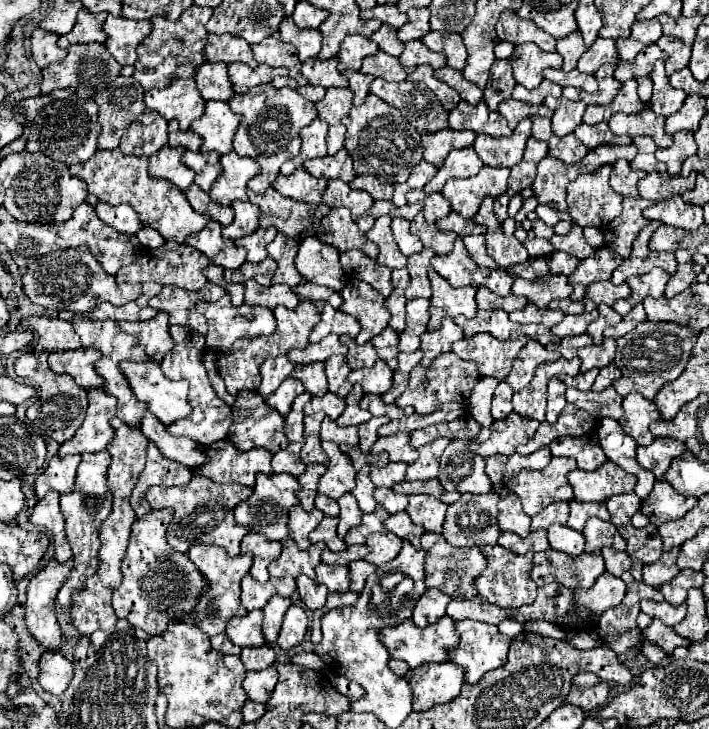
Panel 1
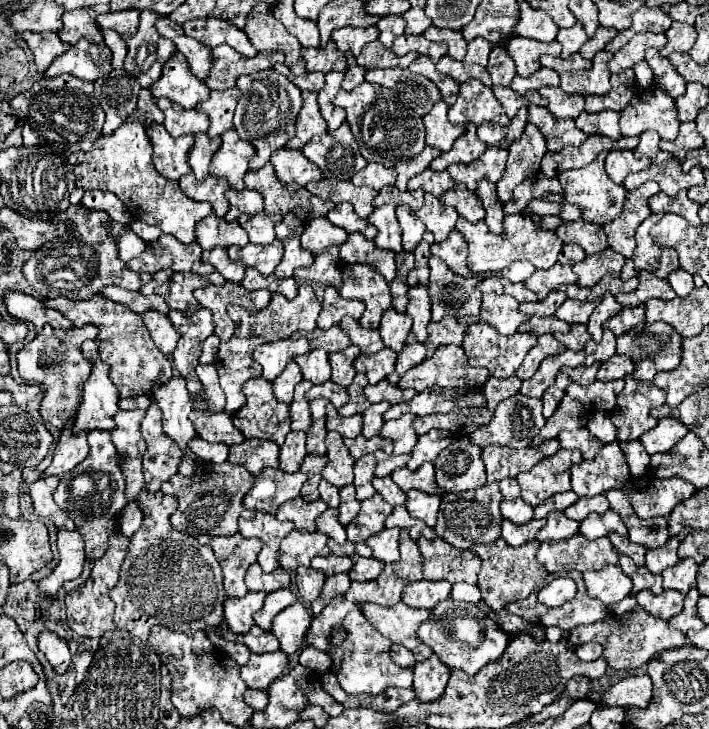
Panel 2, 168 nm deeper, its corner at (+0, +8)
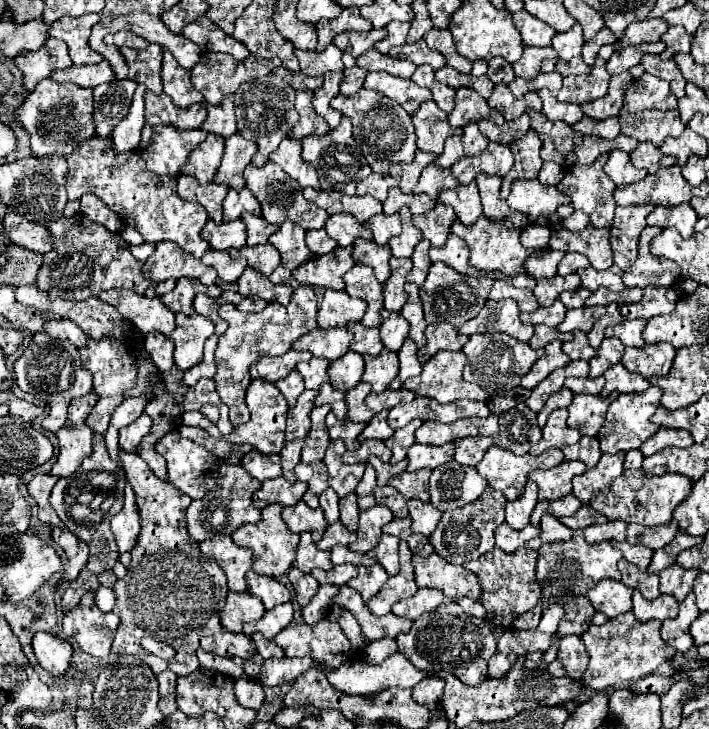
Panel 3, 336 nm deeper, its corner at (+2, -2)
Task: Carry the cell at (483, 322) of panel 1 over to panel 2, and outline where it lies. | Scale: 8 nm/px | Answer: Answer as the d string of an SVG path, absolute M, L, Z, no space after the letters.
M484 294L482 310L478 316L468 316L466 324L474 322L488 322L492 324L500 334L516 334L518 326L528 322L528 316L524 316L518 308L518 300L508 294Z

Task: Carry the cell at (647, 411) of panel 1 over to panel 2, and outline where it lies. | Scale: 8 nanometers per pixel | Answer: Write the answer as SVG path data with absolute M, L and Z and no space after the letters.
M632 374L626 376L624 382L624 390L618 394L618 404L608 414L612 424L618 428L618 442L638 440L644 432L652 430L658 420L650 416L650 410L666 402L664 390L660 390L652 382L636 380Z

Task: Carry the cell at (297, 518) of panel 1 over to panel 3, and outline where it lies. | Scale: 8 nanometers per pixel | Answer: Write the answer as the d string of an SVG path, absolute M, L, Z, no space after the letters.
M300 500L300 504L296 504L294 508L284 508L282 520L286 522L286 526L292 532L298 532L298 534L310 532L314 536L316 544L318 544L318 540L322 540L322 532L326 530L324 512L320 508L316 508L316 510L308 508L304 500Z

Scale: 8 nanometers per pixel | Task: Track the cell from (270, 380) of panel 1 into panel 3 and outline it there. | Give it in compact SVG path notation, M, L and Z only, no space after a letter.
M288 350L284 356L258 360L254 366L250 366L250 376L274 382L278 378L284 378L290 370L294 370L296 364L298 364L298 352L296 350Z

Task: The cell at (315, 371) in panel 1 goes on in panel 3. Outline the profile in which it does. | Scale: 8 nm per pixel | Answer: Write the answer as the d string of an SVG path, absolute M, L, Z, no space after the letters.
M312 358L312 360L308 360L308 362L300 362L300 364L296 366L296 370L302 374L306 388L318 390L324 382L328 382L328 374L326 374L328 364L330 364L330 362L324 360L324 358Z

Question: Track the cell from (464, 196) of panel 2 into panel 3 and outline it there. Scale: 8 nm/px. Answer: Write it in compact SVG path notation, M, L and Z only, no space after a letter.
M468 184L466 188L456 186L452 190L442 190L438 194L438 202L446 204L446 206L452 206L458 220L464 226L472 226L482 216L482 204L480 204L476 184Z

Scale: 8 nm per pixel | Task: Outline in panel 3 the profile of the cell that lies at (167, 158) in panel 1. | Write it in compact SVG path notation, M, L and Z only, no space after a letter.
M144 126L142 140L138 144L138 154L144 158L146 168L156 176L176 178L180 168L188 162L190 152L206 140L202 130L178 132L170 126Z

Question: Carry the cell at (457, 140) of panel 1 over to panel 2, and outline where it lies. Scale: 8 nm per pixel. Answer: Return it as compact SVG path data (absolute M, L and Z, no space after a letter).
M440 100L432 106L432 110L422 118L426 128L426 144L440 148L442 152L448 152L458 136L464 134L464 126L456 126L446 116L446 102Z

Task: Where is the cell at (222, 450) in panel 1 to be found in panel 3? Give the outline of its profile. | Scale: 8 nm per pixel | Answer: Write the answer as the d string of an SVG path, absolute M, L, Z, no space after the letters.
M252 450L248 452L240 466L252 476L256 478L258 482L264 482L268 478L278 478L282 474L282 468L280 468L280 454L260 454L258 450Z

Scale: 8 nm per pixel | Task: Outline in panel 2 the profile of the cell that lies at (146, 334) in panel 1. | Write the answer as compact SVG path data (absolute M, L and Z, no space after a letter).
M146 312L142 314L144 318L144 324L154 340L154 344L158 346L158 350L166 356L172 354L172 350L176 348L176 342L178 342L178 334L174 330L174 326L170 324L168 316L160 314L160 312Z

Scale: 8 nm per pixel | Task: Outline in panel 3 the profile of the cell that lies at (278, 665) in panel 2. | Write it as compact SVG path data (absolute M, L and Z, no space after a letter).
M282 658L282 660L264 660L260 666L260 676L256 678L262 686L278 686L286 682L294 682L302 672L308 668L318 666L326 668L324 664L316 664L310 658Z

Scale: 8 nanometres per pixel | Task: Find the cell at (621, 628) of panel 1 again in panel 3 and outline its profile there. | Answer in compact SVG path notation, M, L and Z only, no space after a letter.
M620 560L618 562L618 570L622 574L622 584L640 590L646 600L656 600L660 596L658 576L650 576L648 572L638 570L634 564L630 564L626 560Z

